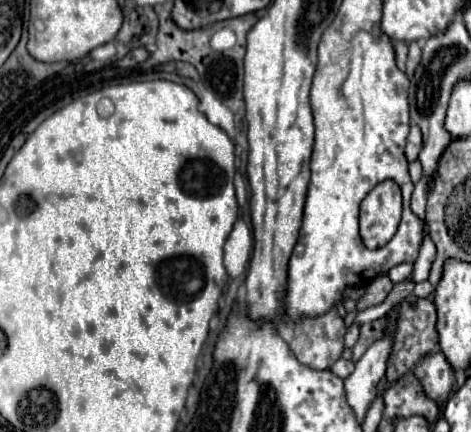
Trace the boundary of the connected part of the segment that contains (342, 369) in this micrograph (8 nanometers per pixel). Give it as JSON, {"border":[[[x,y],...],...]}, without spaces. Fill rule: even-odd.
{"border":[[[339,359],[335,365],[333,365],[333,369],[331,369],[333,373],[337,373],[341,379],[345,379],[345,377],[349,377],[351,373],[353,373],[353,361],[345,361],[345,359]]]}

